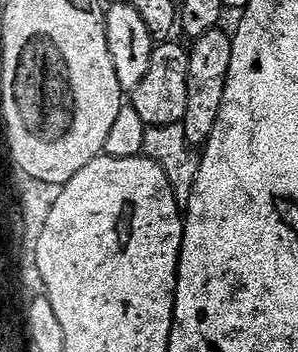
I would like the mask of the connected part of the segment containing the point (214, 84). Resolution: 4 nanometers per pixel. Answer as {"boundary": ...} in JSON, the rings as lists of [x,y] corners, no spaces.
{"boundary":[[[218,28],[207,32],[203,37],[196,39],[188,47],[189,51],[189,67],[187,68],[187,112],[185,113],[185,121],[183,123],[186,132],[186,140],[189,142],[190,147],[193,148],[204,148],[209,143],[209,137],[211,132],[215,132],[215,124],[219,120],[219,108],[223,108],[223,92],[227,88],[227,76],[229,75],[229,69],[231,68],[231,52],[233,51],[233,40],[232,37],[227,33],[224,34],[224,29]]]}

